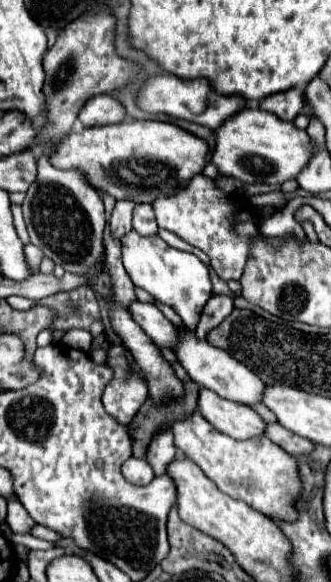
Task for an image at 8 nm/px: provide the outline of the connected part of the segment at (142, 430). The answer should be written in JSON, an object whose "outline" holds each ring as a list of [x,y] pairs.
{"outline":[[[187,382],[187,396],[185,400],[171,402],[163,408],[155,408],[149,400],[139,408],[139,414],[133,418],[131,426],[137,426],[131,430],[133,434],[133,456],[143,458],[147,454],[147,448],[151,444],[151,438],[161,430],[161,428],[171,428],[173,422],[185,420],[185,416],[191,416],[191,412],[197,410],[197,394],[199,386],[195,382]]]}

